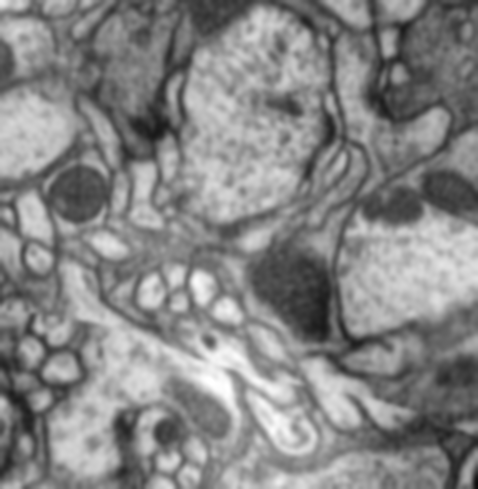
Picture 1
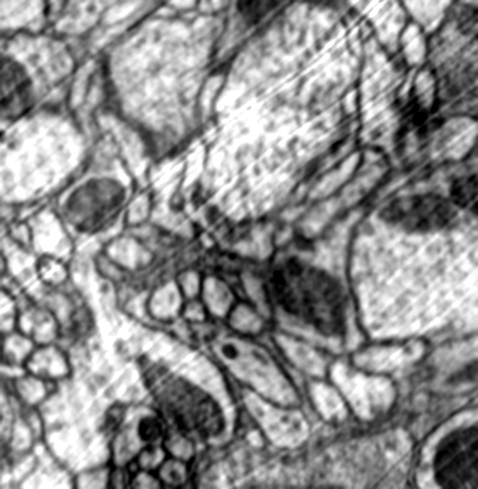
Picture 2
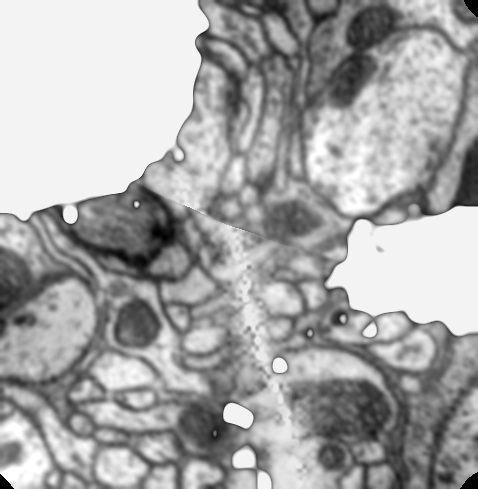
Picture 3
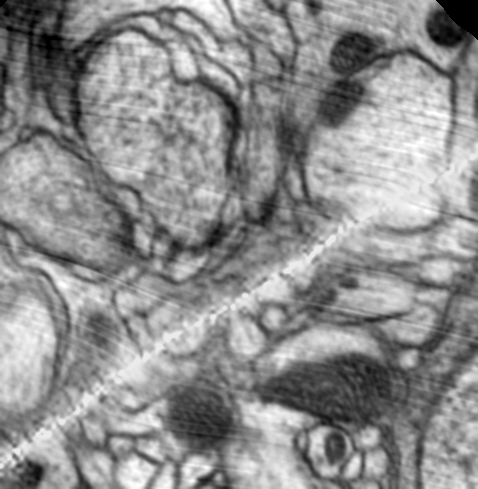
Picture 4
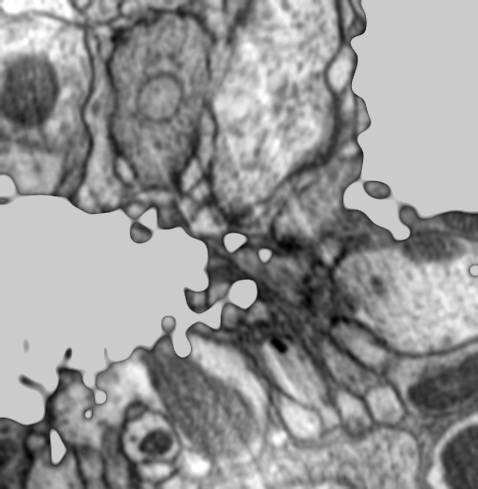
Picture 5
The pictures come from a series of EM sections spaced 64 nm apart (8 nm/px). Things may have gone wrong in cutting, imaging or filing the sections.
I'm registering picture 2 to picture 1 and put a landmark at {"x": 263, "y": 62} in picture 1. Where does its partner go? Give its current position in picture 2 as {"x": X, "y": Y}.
{"x": 299, "y": 61}

